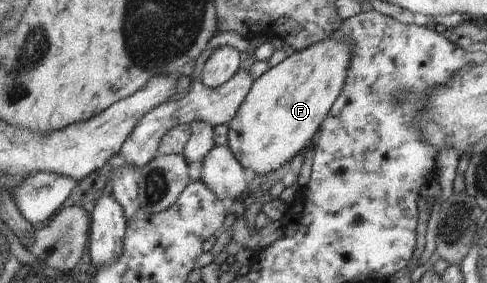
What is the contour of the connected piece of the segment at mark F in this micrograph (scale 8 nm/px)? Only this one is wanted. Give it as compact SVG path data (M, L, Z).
M331 35L327 40L293 53L254 80L237 113L227 123L229 131L226 145L243 169L251 169L257 175L267 175L306 150L322 119L340 94L347 68L350 66L350 51L350 44L347 44L346 40L337 40Z

